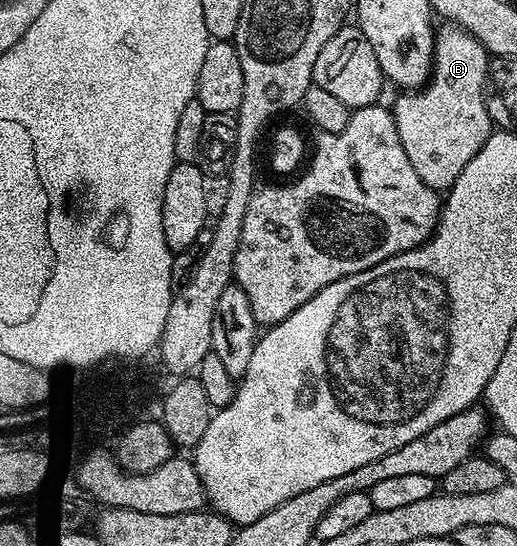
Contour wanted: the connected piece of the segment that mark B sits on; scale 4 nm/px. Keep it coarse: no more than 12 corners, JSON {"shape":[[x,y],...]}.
{"shape":[[442,23],[433,70],[391,111],[427,186],[447,190],[494,131],[491,57]]}

